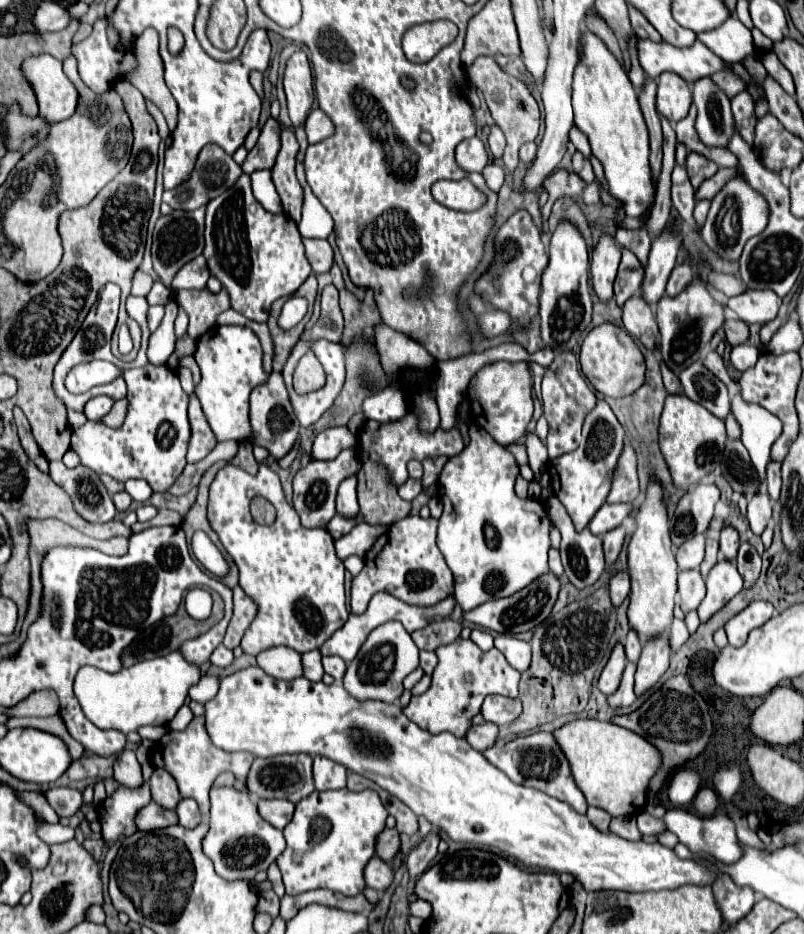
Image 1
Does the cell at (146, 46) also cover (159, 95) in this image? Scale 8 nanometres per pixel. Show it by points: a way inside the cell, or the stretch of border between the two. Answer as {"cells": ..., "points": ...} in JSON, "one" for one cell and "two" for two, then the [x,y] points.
{"cells":"one","points":[[149,71]]}

